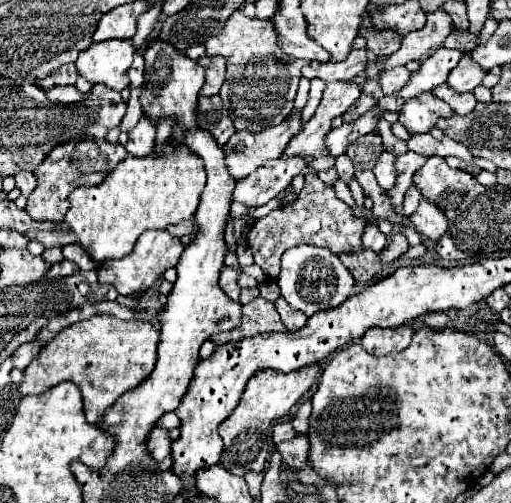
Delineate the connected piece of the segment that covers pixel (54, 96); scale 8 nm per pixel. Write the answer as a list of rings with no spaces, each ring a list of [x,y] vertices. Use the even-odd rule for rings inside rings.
[[[73,85],[71,87],[51,87],[45,91],[45,95],[53,103],[73,103],[73,101],[87,97],[87,95],[81,95]]]

